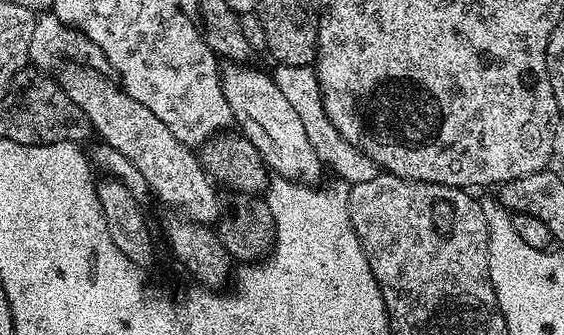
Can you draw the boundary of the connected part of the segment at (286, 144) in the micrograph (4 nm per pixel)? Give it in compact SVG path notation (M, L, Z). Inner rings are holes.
M228 62L221 71L223 92L229 101L234 126L255 146L264 163L278 178L308 185L318 184L322 180L319 178L325 175L325 168L313 145L309 145L309 137L297 118L297 112L281 94L281 89L277 89L272 76L251 66Z

